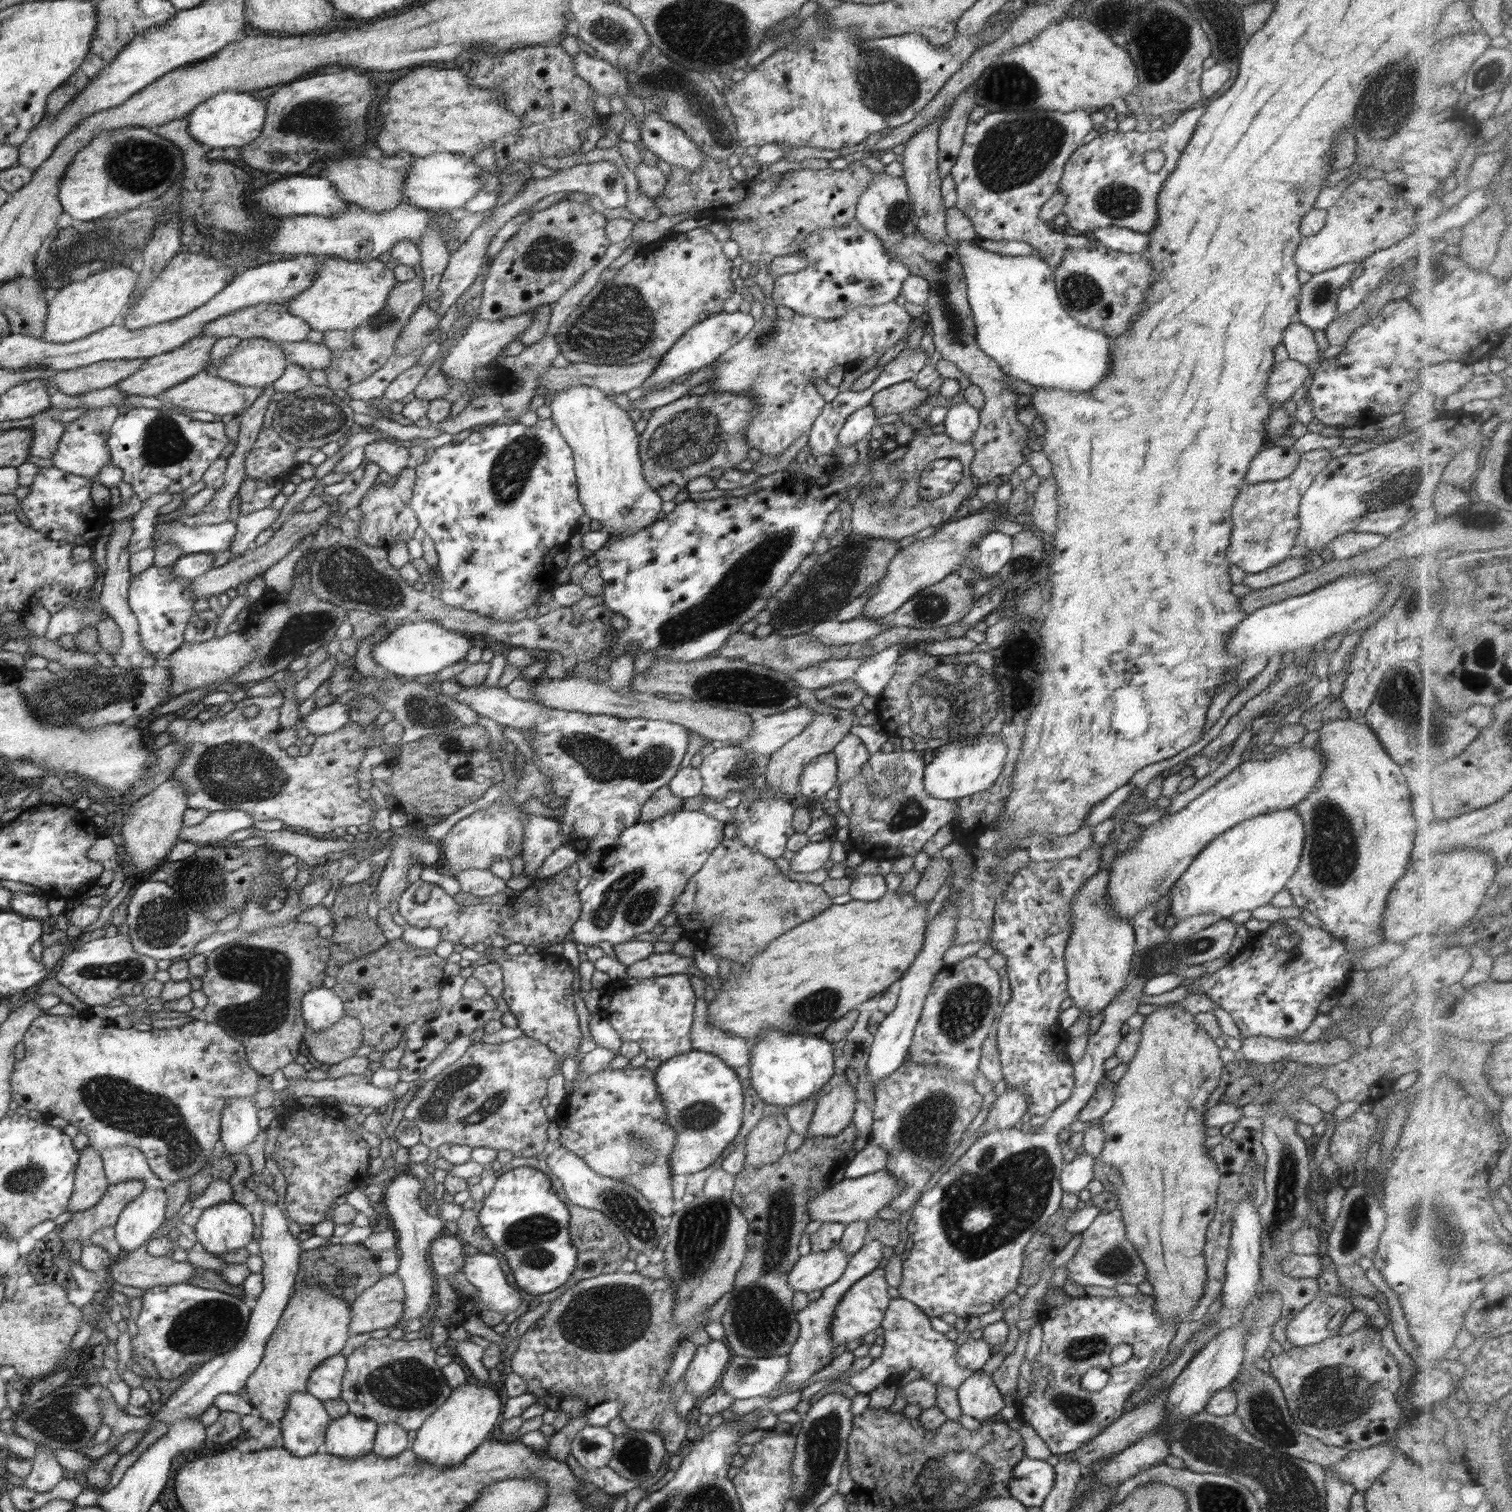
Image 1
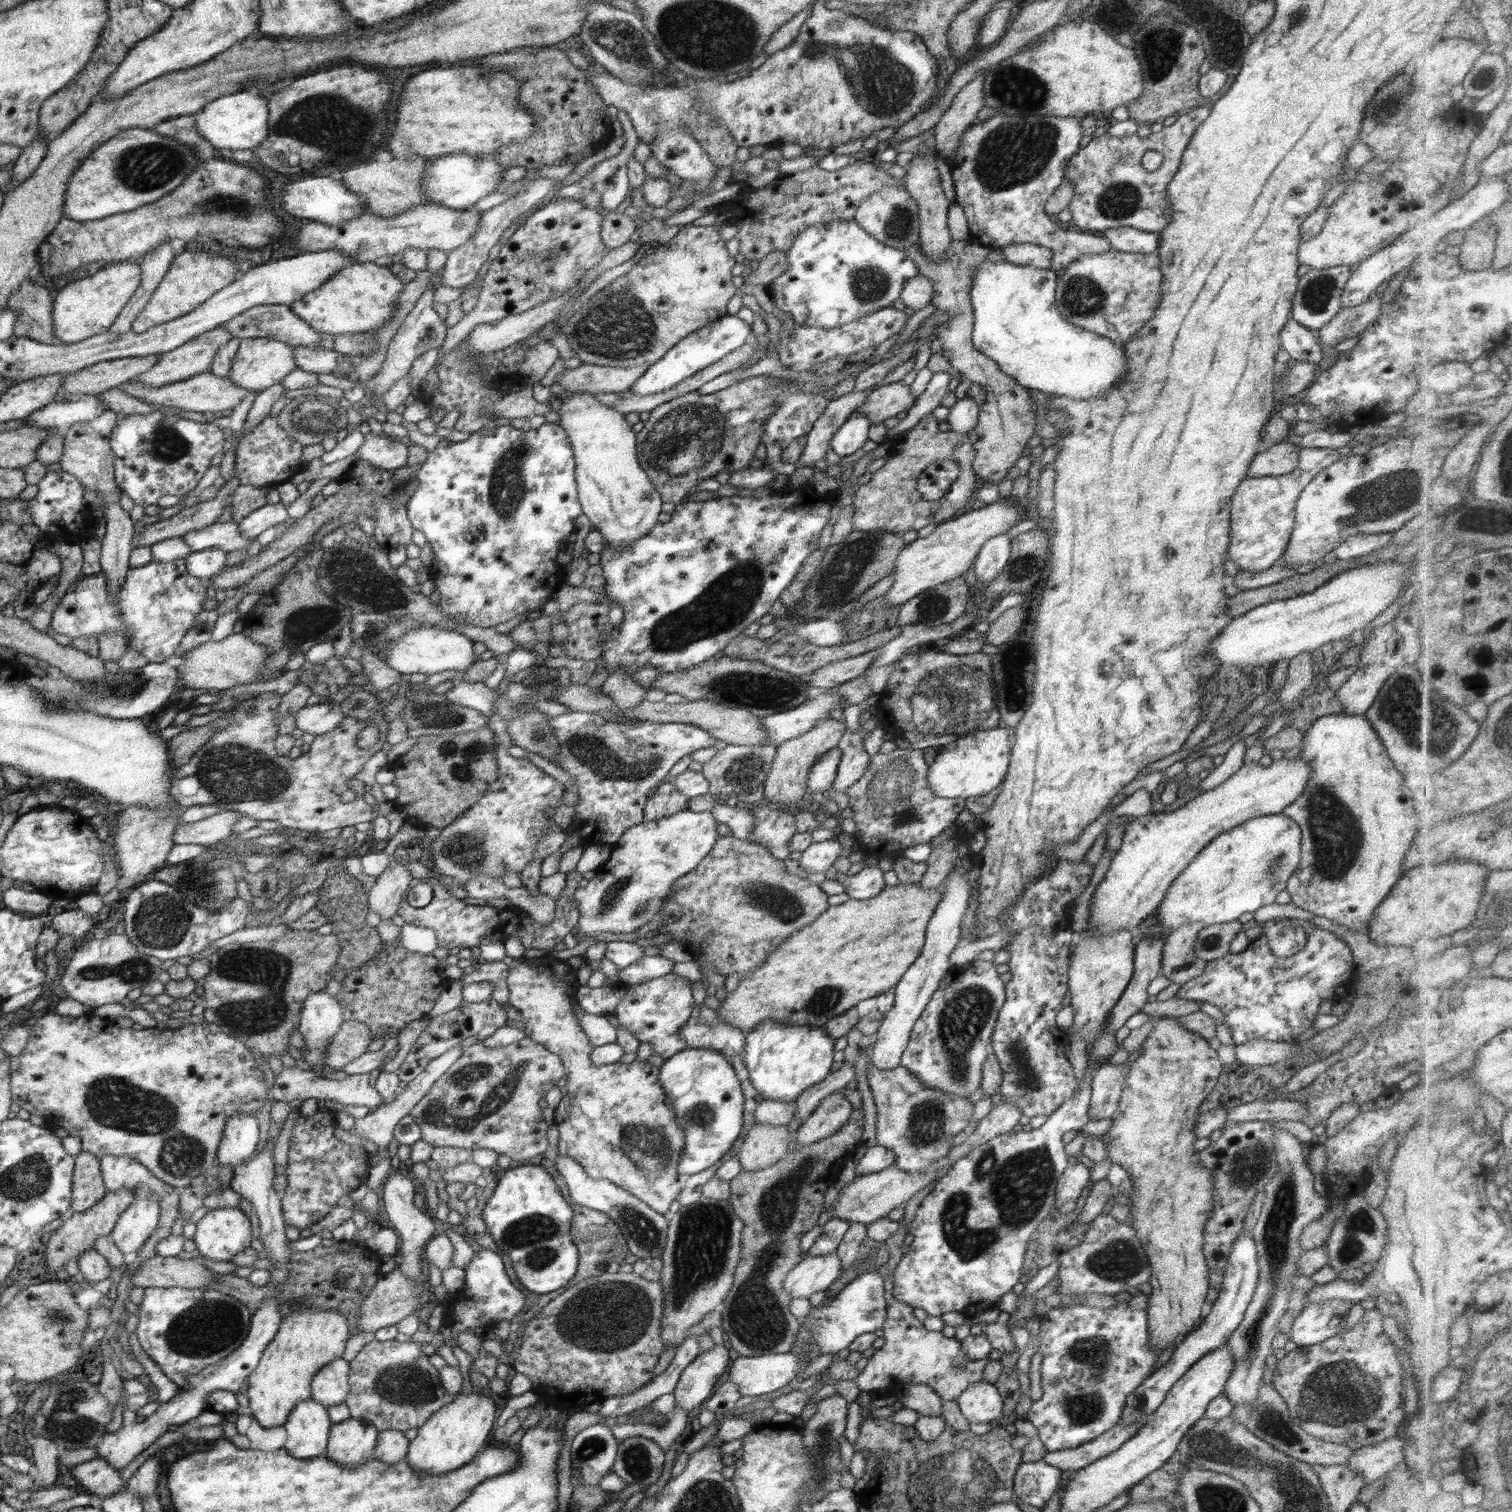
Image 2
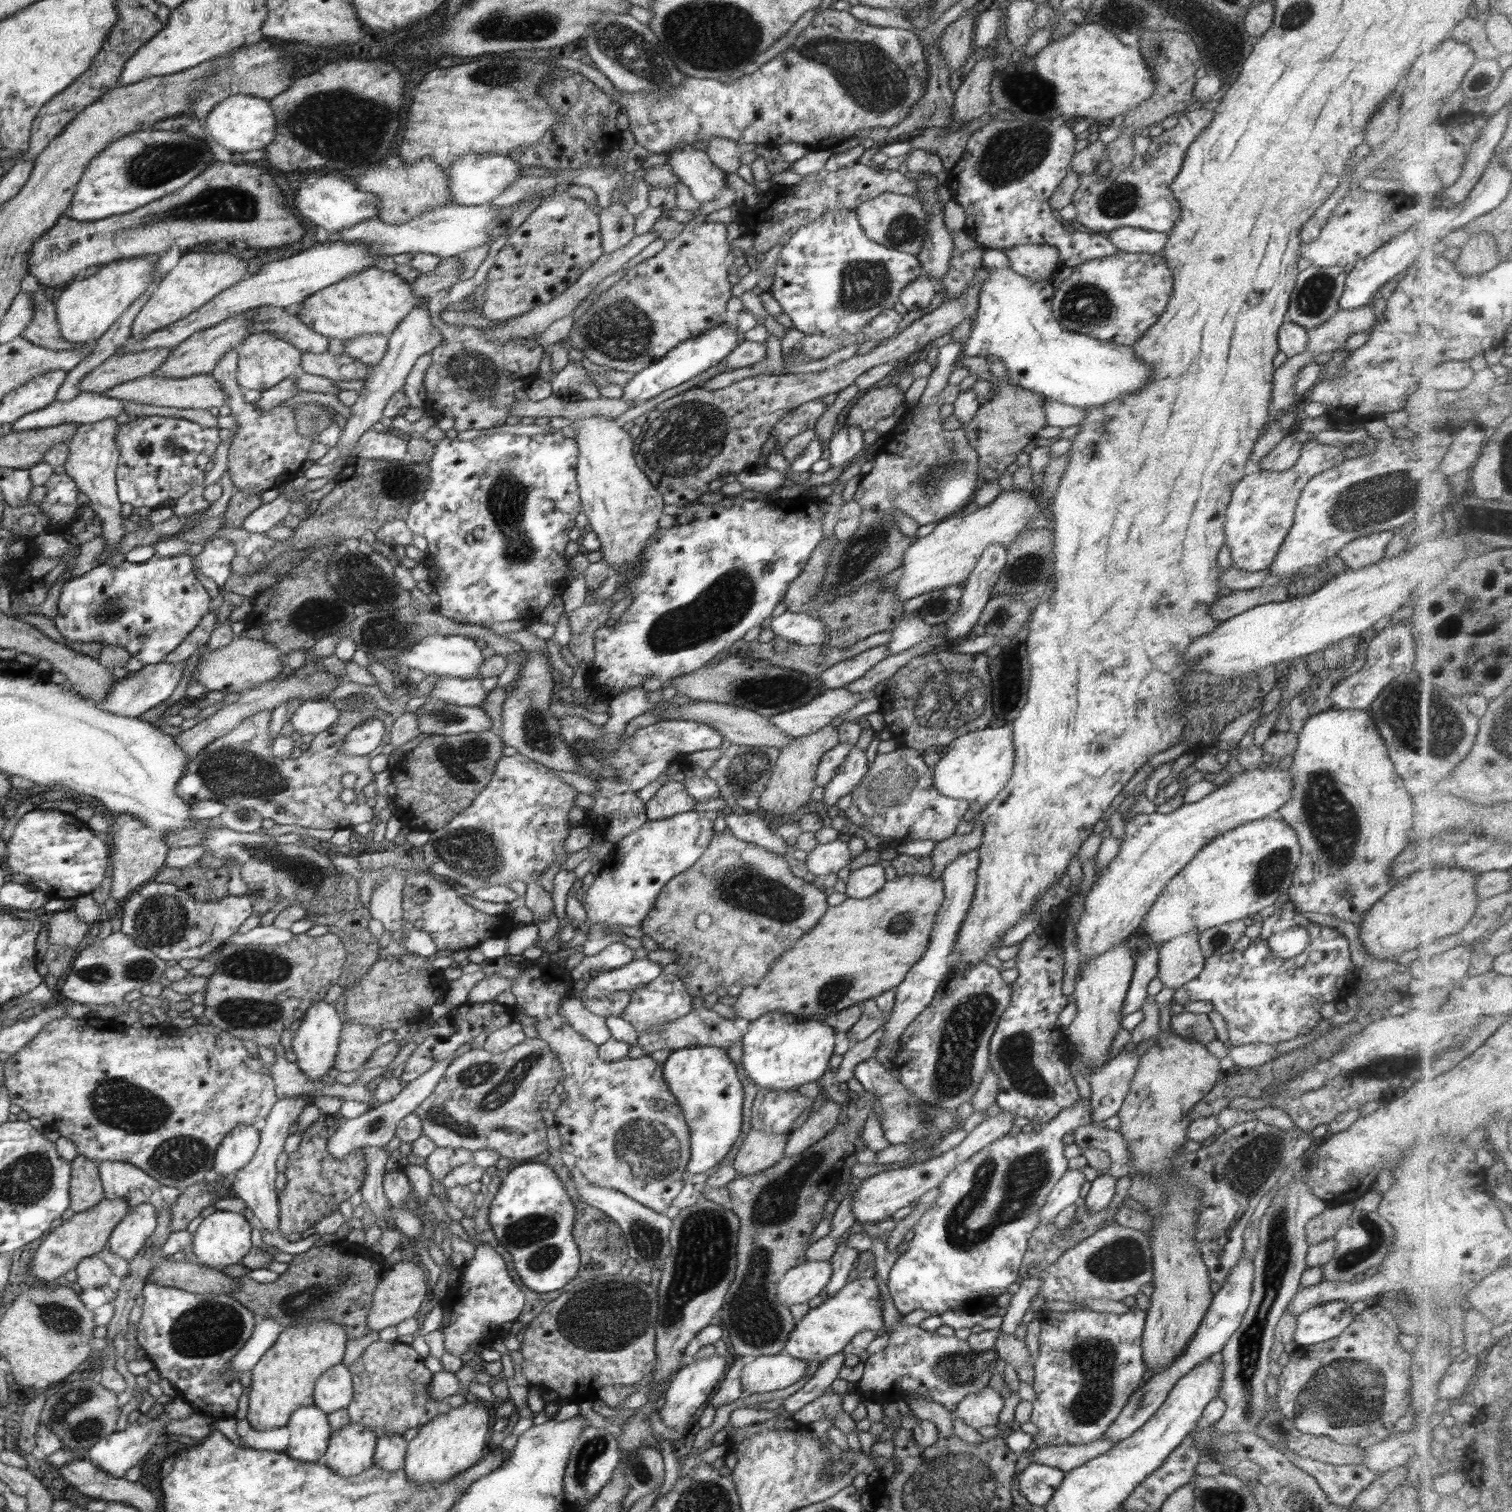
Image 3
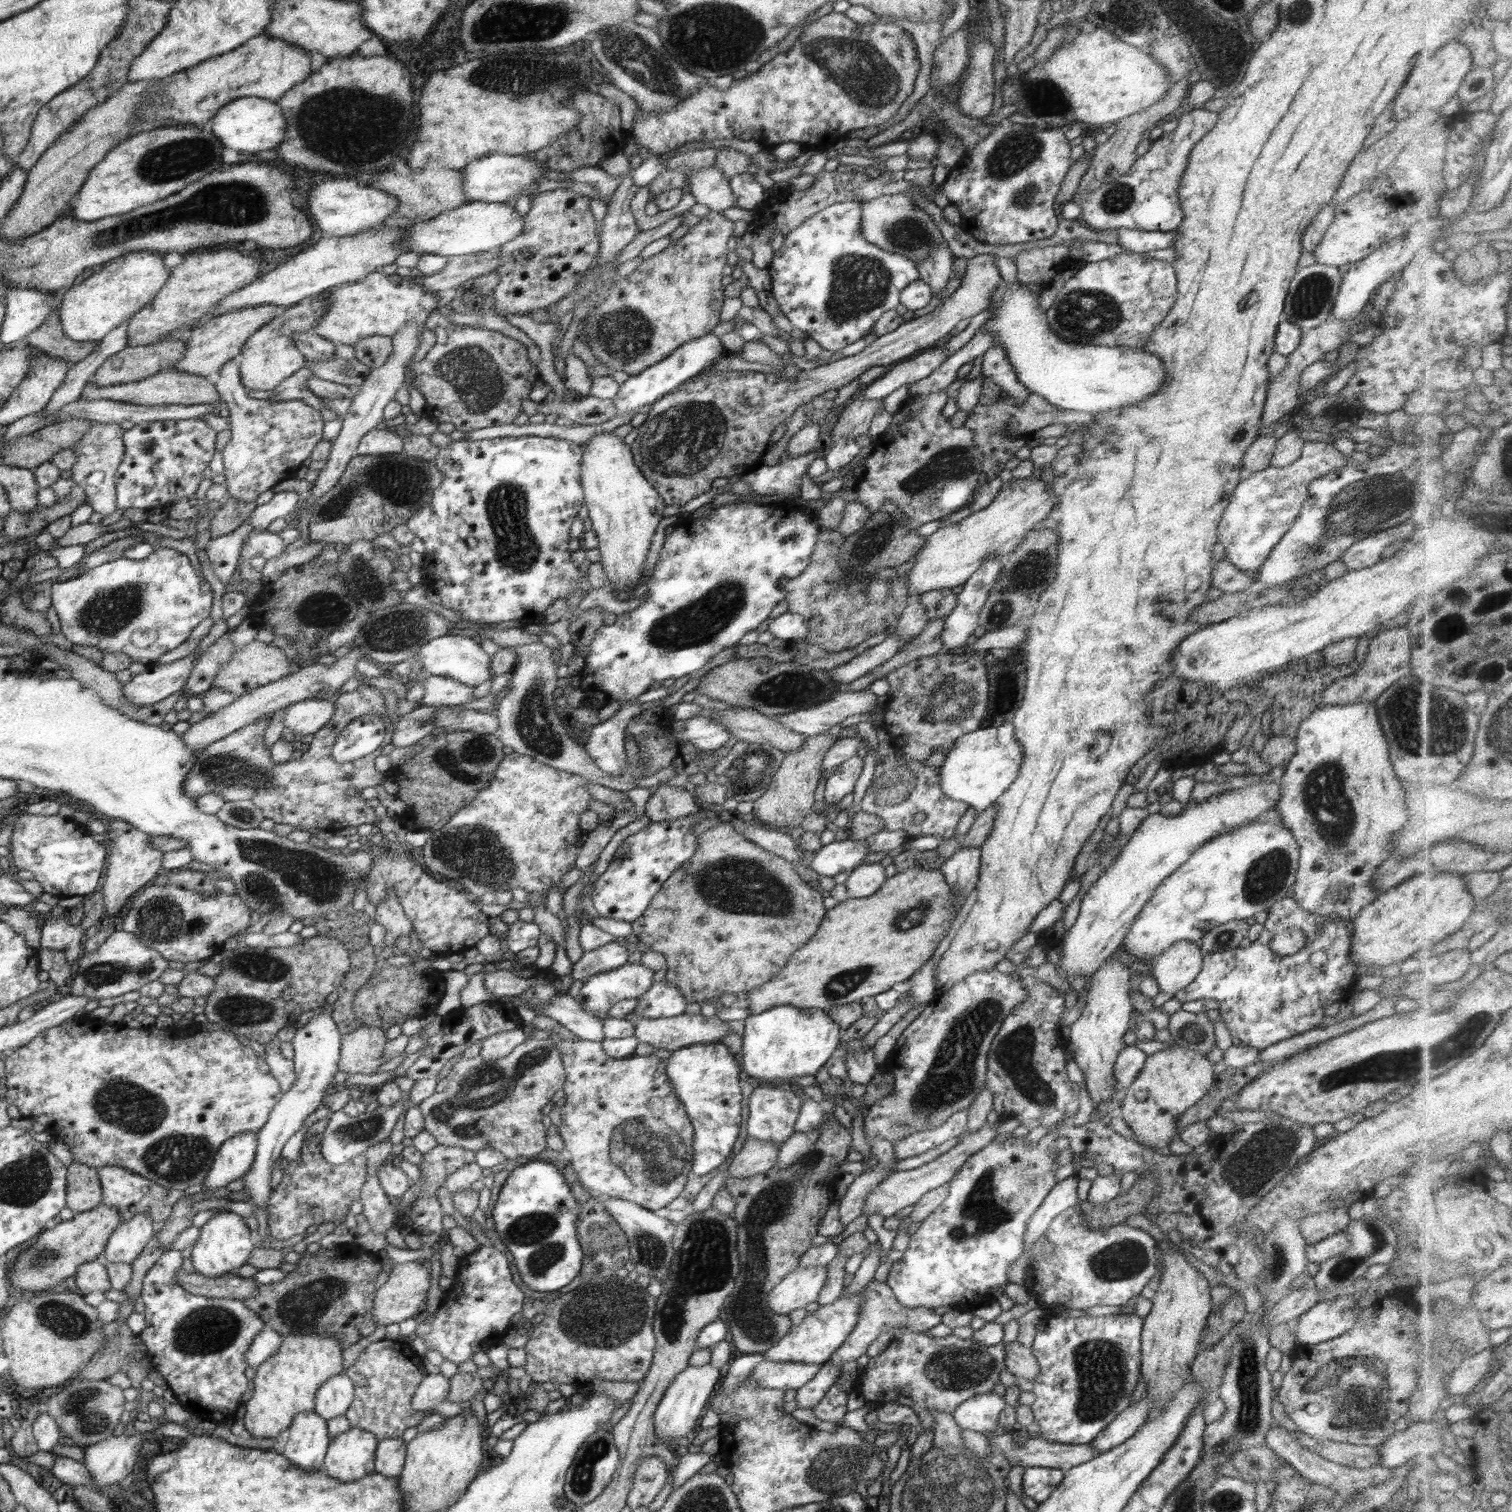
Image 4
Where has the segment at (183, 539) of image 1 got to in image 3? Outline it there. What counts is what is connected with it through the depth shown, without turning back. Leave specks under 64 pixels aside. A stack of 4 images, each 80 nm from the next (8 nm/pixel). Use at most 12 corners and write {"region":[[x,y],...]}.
{"region":[[220,528],[211,538],[235,546],[238,555],[266,555],[277,543],[266,533]]}

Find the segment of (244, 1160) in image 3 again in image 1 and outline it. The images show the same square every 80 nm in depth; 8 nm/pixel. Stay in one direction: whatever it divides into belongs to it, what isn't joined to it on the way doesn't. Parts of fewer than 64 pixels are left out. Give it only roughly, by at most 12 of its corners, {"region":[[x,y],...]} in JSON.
{"region":[[254,1096],[223,1108],[225,1154],[240,1154],[260,1134]]}

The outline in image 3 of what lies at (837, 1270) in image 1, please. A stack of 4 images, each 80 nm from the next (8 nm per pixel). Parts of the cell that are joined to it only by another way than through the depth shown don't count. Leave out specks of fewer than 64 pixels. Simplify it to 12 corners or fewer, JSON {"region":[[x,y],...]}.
{"region":[[829,1260],[804,1261],[779,1280],[780,1304],[806,1304],[832,1276]]}

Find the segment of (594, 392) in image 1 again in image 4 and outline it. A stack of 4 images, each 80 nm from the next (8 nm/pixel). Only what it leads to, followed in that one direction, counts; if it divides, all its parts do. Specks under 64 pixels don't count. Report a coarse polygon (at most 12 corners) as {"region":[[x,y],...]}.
{"region":[[612,432],[581,482],[612,593],[636,589],[666,503]]}

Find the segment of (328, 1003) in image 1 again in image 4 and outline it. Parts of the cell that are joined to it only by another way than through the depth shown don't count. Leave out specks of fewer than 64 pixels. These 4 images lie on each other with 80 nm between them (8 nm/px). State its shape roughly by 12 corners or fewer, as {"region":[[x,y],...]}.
{"region":[[324,1009],[297,1028],[295,1082],[243,1176],[268,1214],[270,1171],[339,1071],[343,1037]]}

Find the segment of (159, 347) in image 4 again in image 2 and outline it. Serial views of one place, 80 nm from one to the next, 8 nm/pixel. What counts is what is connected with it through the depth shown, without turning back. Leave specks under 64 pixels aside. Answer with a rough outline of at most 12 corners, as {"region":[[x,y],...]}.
{"region":[[161,355],[102,361],[64,378],[69,396],[99,395],[144,375]]}

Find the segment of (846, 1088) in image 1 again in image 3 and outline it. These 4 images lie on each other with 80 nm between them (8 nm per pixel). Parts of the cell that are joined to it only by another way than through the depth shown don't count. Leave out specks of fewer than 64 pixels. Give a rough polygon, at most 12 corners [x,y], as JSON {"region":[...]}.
{"region":[[827,1100],[787,1136],[784,1157],[807,1152],[838,1123]]}

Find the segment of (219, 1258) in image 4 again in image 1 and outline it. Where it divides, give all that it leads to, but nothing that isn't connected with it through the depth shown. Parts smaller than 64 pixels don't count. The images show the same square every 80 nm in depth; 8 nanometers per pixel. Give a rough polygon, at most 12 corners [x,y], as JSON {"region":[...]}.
{"region":[[252,1208],[205,1209],[193,1235],[218,1257],[254,1244]]}

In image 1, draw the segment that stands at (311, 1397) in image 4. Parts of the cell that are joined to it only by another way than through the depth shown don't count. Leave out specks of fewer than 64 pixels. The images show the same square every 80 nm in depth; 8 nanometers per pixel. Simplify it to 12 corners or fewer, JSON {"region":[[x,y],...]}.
{"region":[[291,1295],[245,1384],[269,1425],[350,1336],[347,1300]]}

